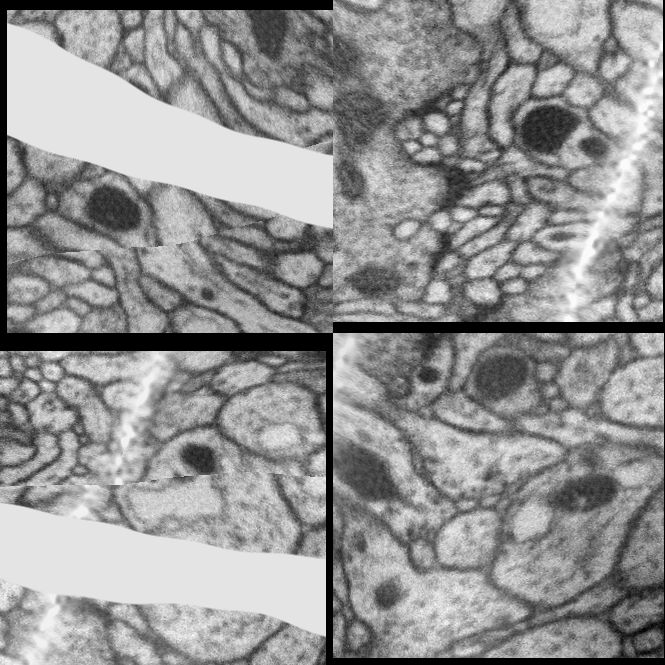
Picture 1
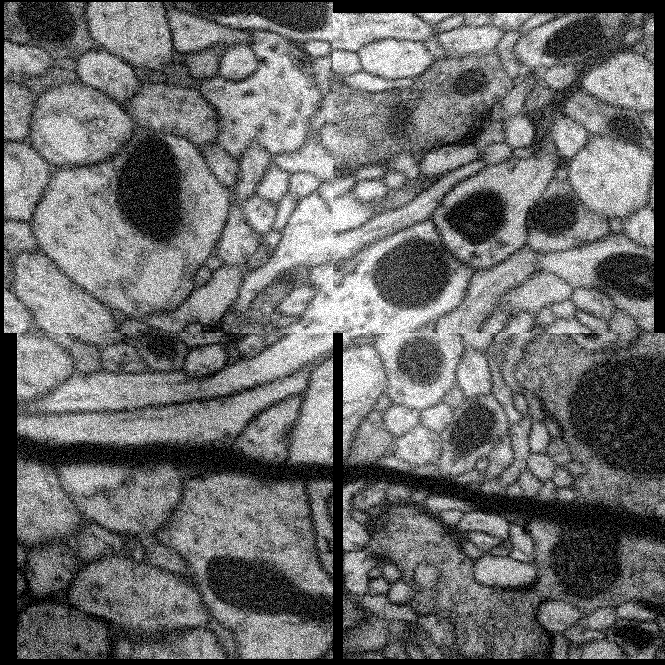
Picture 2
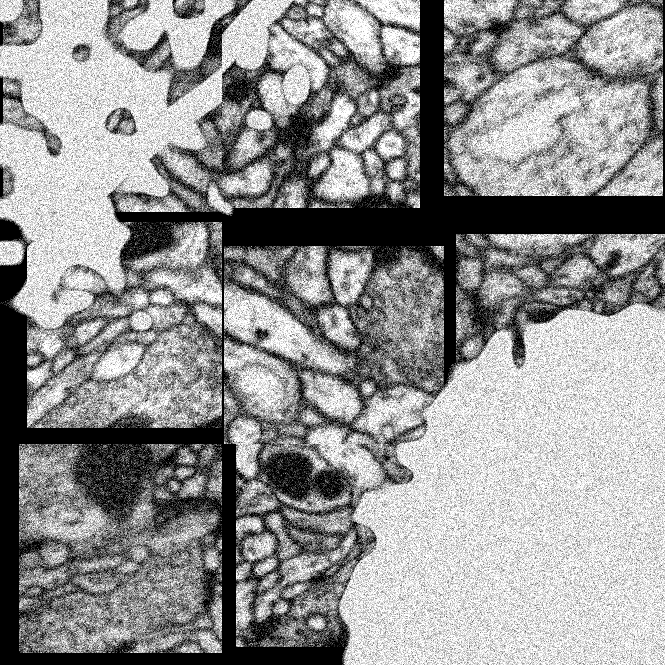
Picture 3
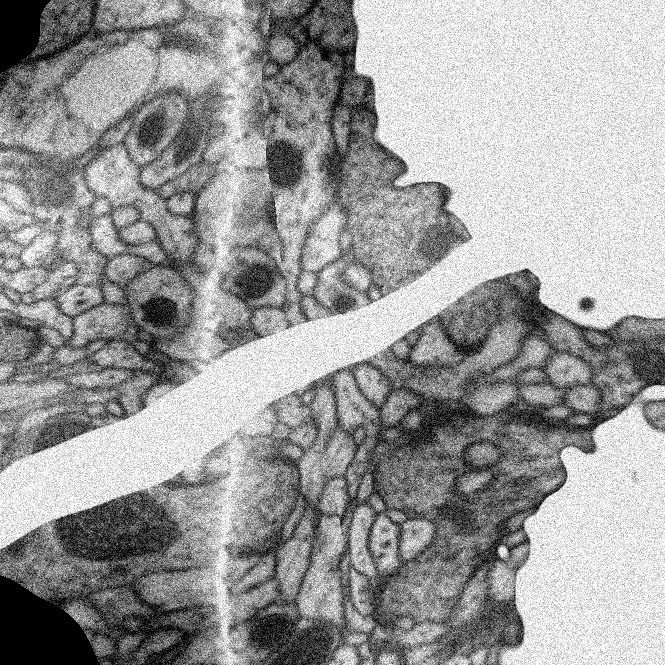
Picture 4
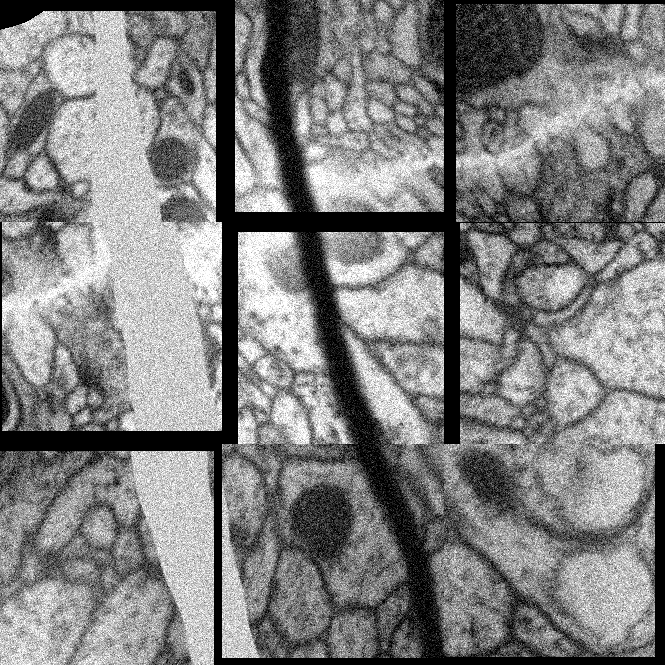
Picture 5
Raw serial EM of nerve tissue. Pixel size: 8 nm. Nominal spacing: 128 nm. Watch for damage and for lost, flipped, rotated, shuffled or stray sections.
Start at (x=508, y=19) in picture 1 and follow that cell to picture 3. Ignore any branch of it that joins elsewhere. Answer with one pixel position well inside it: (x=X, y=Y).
(x=244, y=432)

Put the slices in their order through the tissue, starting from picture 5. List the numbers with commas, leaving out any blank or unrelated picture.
5, 2, 1, 3, 4

